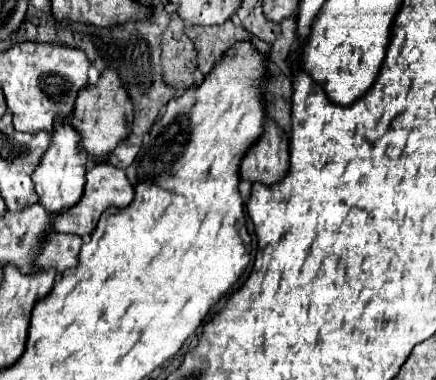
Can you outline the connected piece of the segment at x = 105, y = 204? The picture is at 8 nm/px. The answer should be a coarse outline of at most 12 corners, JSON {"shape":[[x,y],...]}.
{"shape":[[107,162],[87,172],[79,204],[57,214],[53,228],[91,234],[103,210],[125,208],[133,186]]}

